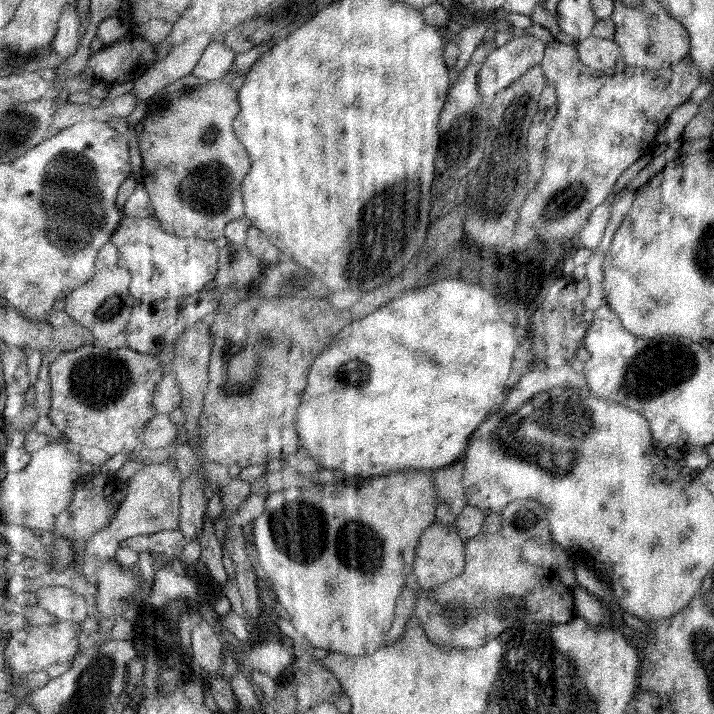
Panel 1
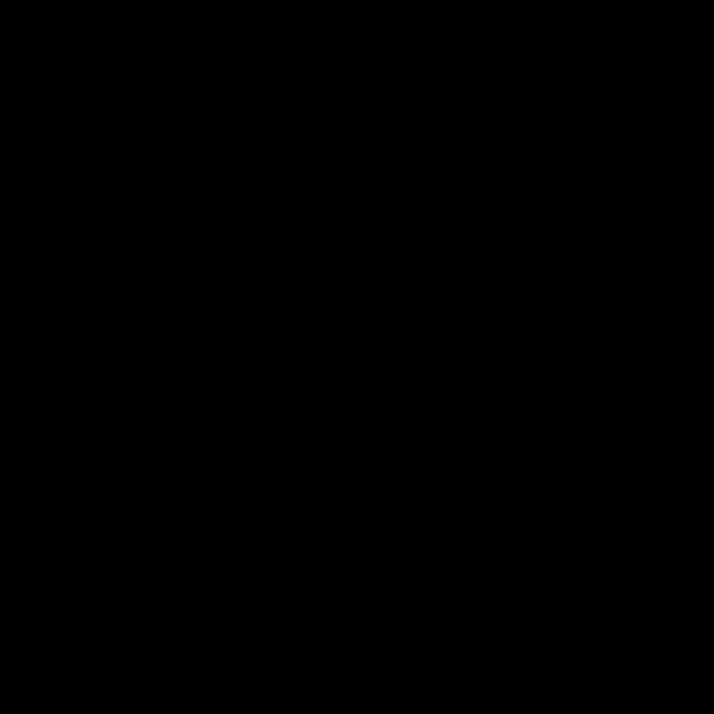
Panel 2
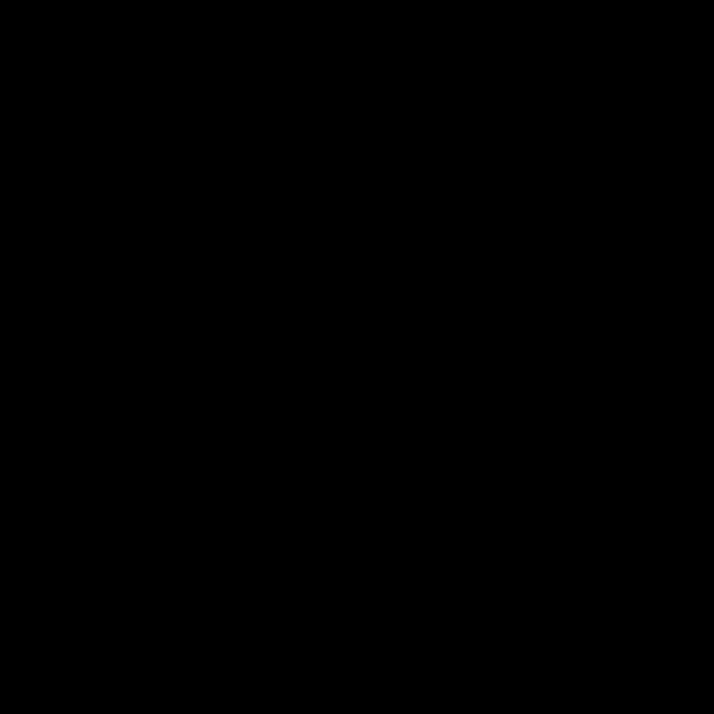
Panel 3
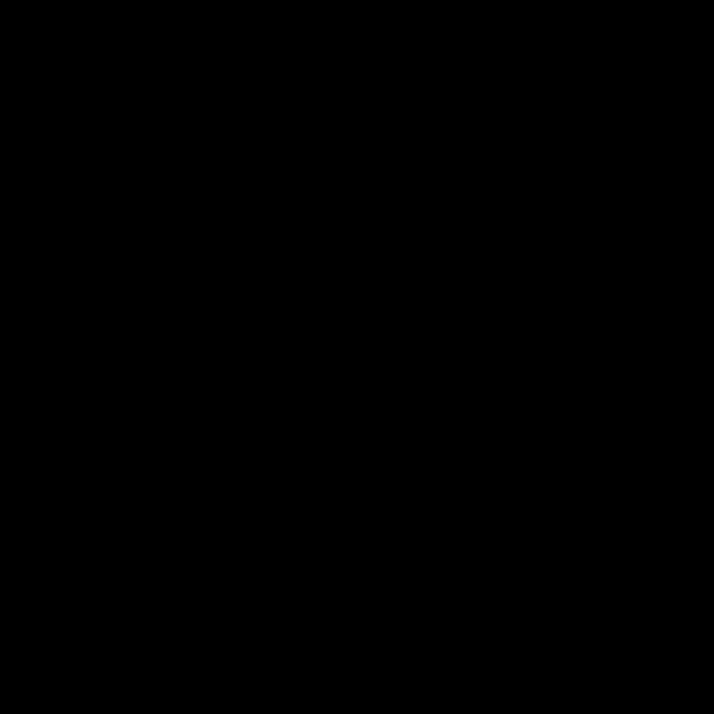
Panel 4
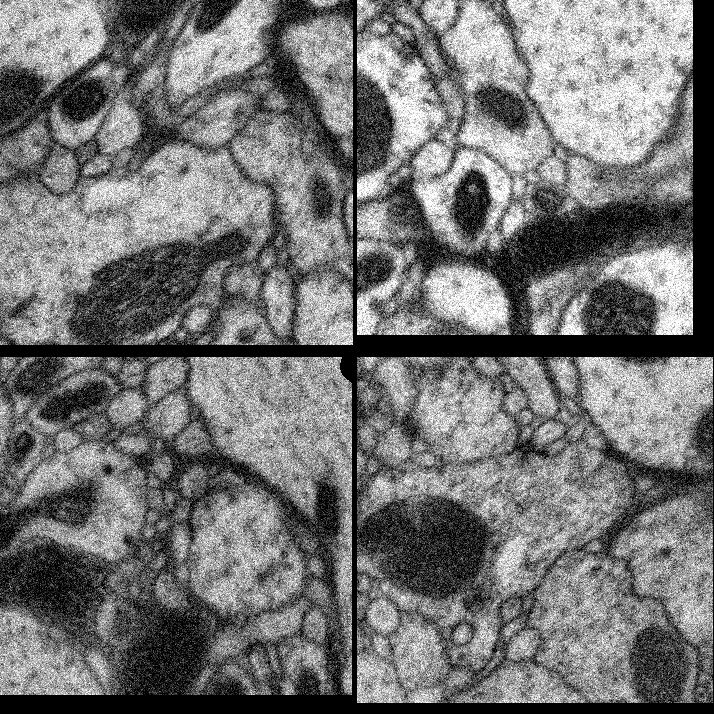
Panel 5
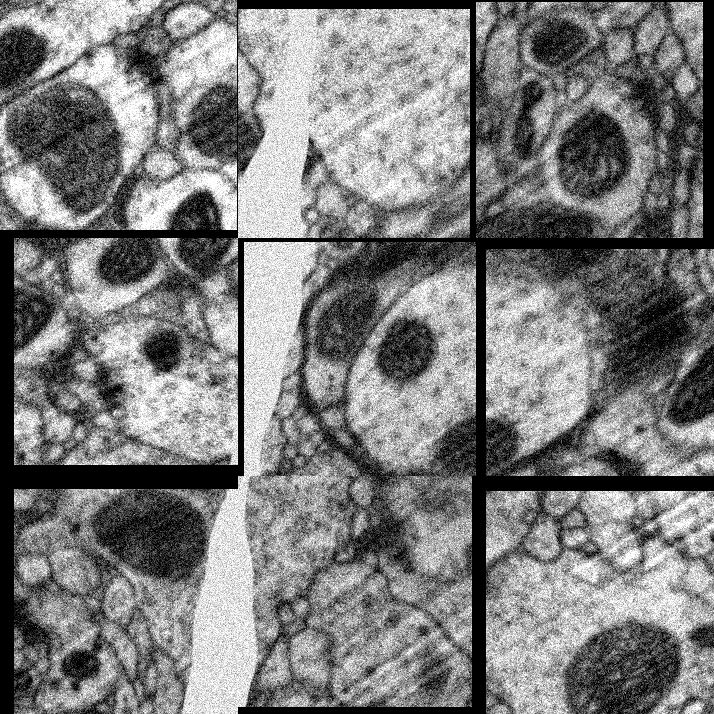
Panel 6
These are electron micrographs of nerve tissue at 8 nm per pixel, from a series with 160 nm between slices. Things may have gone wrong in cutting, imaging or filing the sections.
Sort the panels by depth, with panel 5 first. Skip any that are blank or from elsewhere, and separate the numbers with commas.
5, 6, 1

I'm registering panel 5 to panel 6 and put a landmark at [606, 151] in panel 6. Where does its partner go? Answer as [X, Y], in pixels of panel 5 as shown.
[94, 495]

